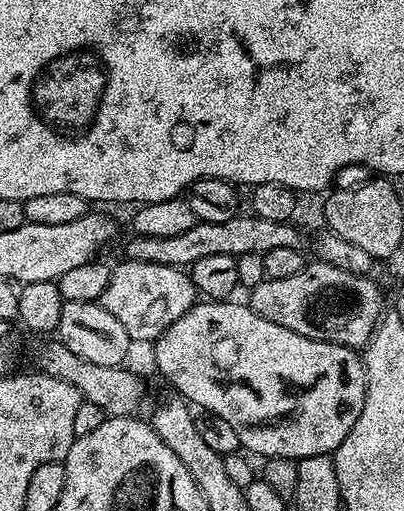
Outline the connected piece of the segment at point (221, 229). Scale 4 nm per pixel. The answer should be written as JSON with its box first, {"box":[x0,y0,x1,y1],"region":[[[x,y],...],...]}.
{"box":[125,214,304,269],"region":[[[240,214],[229,218],[229,222],[201,220],[189,230],[181,230],[181,234],[173,234],[173,238],[135,236],[128,242],[125,256],[129,260],[186,269],[193,262],[197,262],[201,258],[209,258],[212,254],[229,254],[236,257],[241,254],[265,253],[280,246],[302,249],[304,247],[303,236],[293,225],[294,223],[291,222],[285,224],[269,222],[269,218],[257,218],[253,214]]]}

